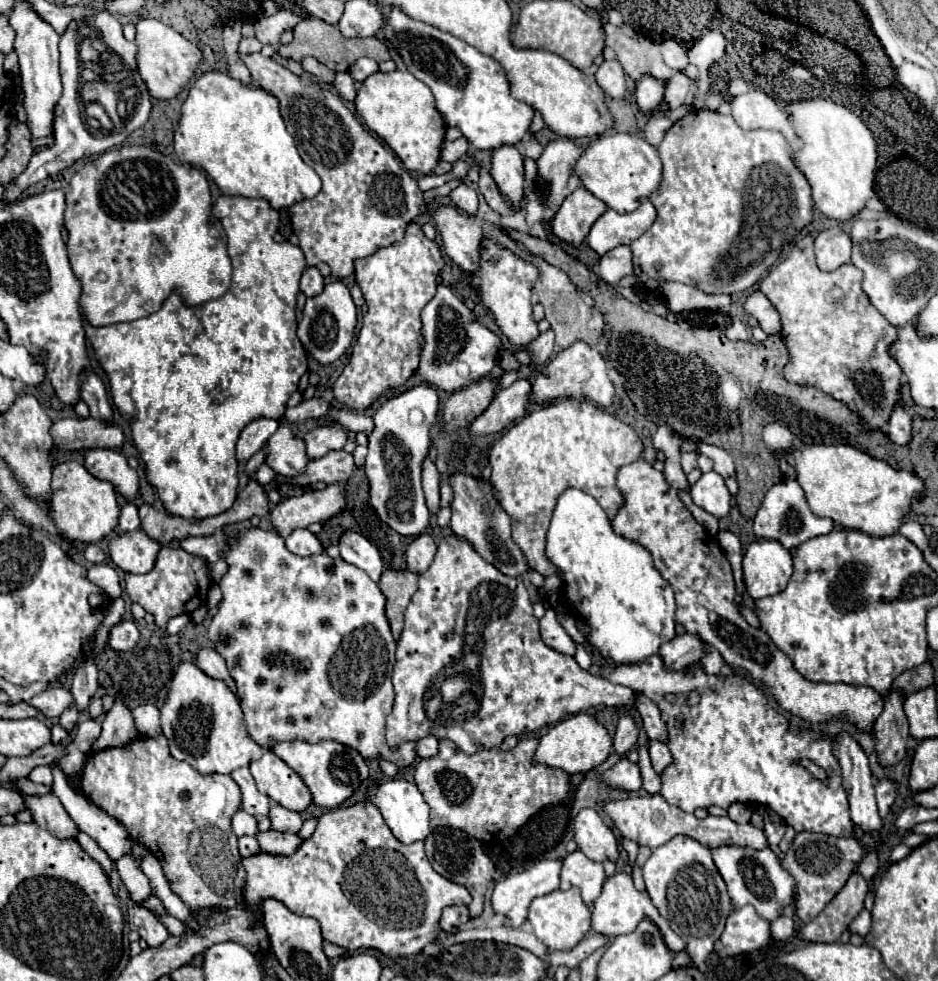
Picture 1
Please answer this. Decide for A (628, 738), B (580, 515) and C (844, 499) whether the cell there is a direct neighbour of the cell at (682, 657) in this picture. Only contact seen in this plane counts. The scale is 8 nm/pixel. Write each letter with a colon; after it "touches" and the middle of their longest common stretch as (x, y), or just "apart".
A: apart
B: touches (665, 642)
C: apart

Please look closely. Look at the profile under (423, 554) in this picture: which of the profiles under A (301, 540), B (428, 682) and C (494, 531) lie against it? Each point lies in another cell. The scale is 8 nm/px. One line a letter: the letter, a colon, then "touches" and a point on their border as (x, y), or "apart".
A: apart
B: touches (431, 562)
C: apart

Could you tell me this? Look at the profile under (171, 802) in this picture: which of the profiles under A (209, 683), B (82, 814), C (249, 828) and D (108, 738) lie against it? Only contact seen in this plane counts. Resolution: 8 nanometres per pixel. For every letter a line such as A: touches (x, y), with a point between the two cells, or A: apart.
A: touches (188, 762)
B: touches (108, 814)
C: touches (231, 824)
D: touches (116, 746)

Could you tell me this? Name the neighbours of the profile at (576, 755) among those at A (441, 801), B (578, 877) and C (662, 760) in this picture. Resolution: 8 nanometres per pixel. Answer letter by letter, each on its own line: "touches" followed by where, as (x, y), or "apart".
A: touches (545, 764)
B: apart
C: apart

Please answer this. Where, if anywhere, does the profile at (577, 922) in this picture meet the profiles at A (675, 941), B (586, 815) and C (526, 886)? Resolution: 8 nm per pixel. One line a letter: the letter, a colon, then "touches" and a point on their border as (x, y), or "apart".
A: touches (590, 919)
B: apart
C: touches (536, 897)

